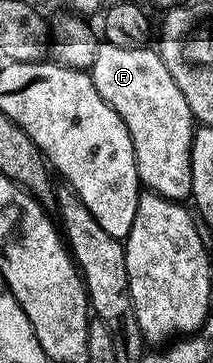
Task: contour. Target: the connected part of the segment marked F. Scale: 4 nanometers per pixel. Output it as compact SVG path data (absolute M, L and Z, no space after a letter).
M100 43L89 75L97 94L105 98L129 130L140 185L166 200L186 201L193 182L191 143L197 121L189 110L189 102L185 102L185 94L181 94L177 82L173 82L173 74L165 70L165 62L158 51L150 47L125 50L121 46Z

